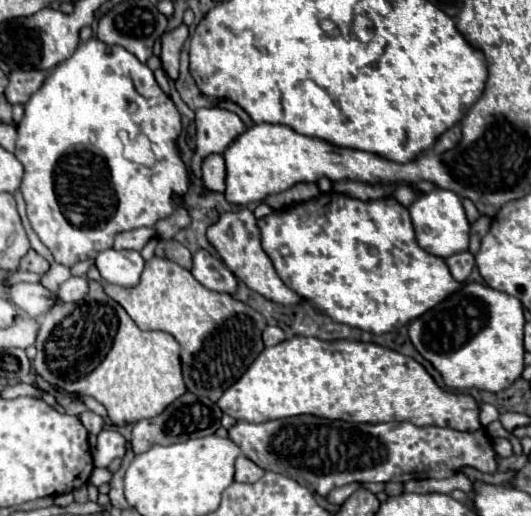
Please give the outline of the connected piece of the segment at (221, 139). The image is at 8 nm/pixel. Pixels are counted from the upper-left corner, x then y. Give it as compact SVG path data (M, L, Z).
M199 108L195 112L196 149L189 166L193 178L200 178L201 164L205 156L223 154L241 132L245 124L235 112L223 108Z

